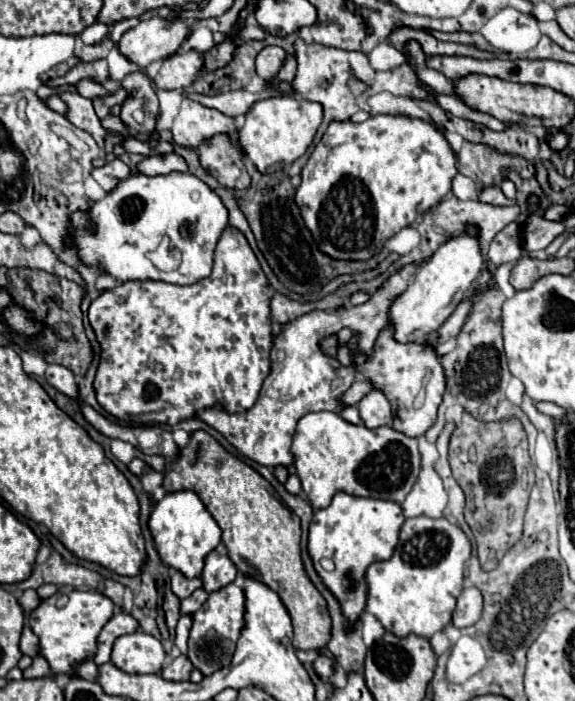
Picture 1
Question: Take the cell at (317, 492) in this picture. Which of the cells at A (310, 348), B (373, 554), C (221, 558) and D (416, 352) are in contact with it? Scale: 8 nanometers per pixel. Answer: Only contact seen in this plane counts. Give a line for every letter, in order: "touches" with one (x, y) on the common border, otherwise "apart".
A: touches (296, 427)
B: touches (358, 496)
C: apart
D: touches (403, 432)

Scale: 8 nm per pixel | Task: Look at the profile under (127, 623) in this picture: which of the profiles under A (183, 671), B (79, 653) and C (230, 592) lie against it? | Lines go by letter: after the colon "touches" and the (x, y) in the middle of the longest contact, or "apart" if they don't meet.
A: apart
B: touches (104, 623)
C: apart

